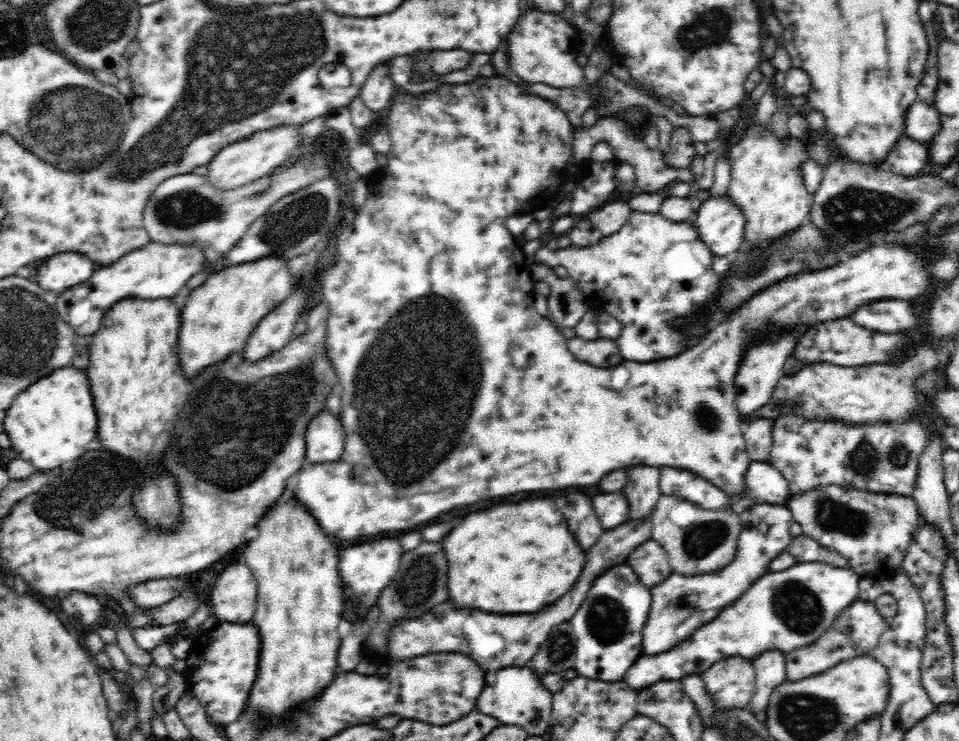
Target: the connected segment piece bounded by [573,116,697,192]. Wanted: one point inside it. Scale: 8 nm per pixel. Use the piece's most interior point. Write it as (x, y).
(652, 173)

